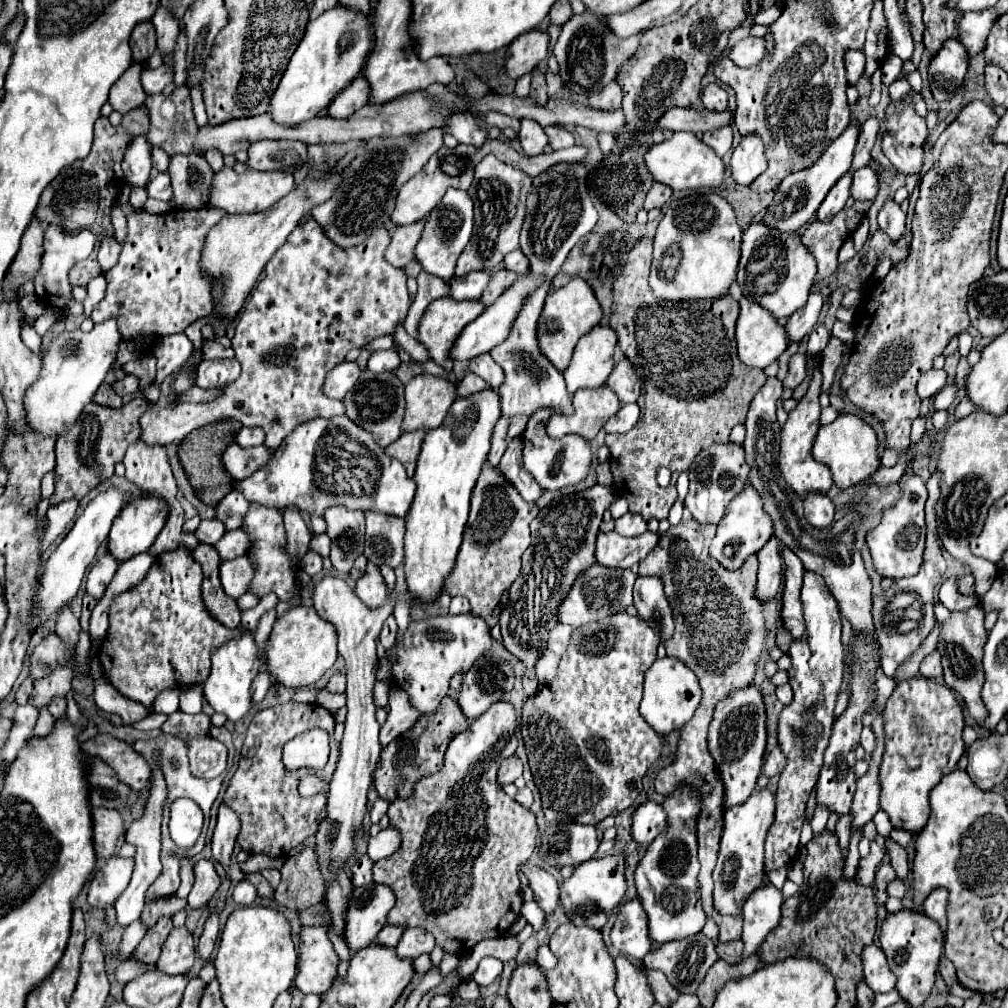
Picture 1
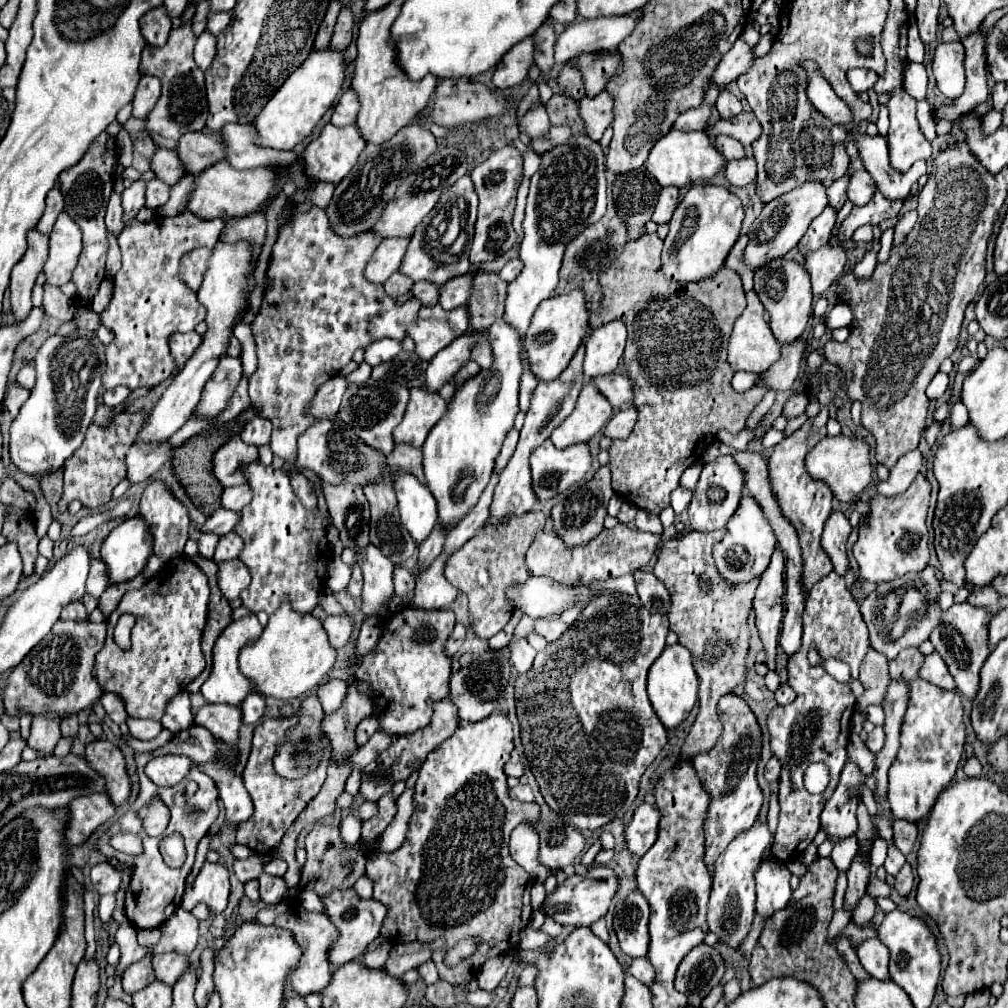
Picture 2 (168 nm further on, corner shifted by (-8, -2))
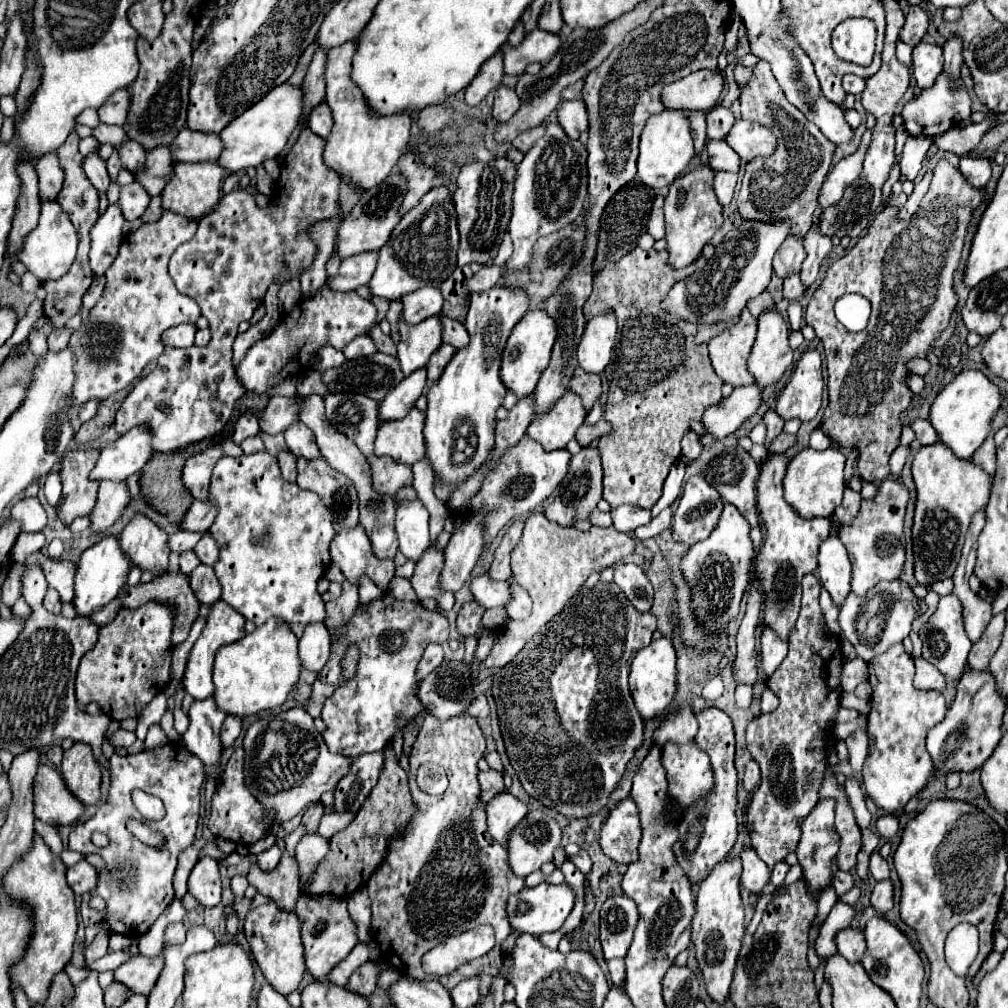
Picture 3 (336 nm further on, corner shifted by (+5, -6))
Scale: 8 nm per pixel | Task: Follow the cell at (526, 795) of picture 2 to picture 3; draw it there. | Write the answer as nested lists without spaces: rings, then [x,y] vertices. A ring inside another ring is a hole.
[[[481,771],[479,773],[479,783],[481,783],[481,791],[495,791],[497,795],[499,793],[507,793],[503,777],[497,771],[487,771],[487,773]]]

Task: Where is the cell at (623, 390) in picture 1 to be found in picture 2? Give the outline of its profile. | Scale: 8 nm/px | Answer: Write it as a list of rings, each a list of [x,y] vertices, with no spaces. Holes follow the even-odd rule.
[[[598,375],[592,379],[598,391],[612,403],[612,407],[626,407],[632,403],[632,383],[628,375]]]

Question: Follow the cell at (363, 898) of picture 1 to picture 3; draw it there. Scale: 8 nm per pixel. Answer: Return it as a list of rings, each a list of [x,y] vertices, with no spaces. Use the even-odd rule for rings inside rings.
[[[305,891],[299,893],[297,905],[295,905],[297,917],[303,919],[303,947],[305,947],[305,963],[307,971],[315,979],[325,979],[329,971],[345,959],[345,955],[359,943],[357,937],[357,923],[351,919],[347,911],[347,899],[345,897],[335,897],[331,893],[325,895],[307,895]]]

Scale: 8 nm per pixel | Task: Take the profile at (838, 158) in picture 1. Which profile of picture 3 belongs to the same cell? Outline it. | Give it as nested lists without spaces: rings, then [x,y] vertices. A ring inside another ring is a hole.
[[[785,219],[773,223],[743,221],[737,229],[725,235],[721,245],[717,245],[713,259],[707,261],[707,267],[701,271],[701,279],[697,271],[689,279],[675,283],[661,307],[669,313],[697,323],[719,323],[733,315],[739,315],[749,299],[757,297],[767,289],[773,275],[773,255],[789,233],[791,223]]]

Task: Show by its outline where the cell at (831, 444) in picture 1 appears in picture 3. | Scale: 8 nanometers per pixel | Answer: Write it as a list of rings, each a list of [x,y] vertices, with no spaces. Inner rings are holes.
[[[807,447],[799,451],[783,479],[785,501],[795,507],[795,511],[803,517],[831,517],[833,511],[843,503],[843,469],[845,469],[845,455],[837,447],[829,447],[825,451],[817,451]]]

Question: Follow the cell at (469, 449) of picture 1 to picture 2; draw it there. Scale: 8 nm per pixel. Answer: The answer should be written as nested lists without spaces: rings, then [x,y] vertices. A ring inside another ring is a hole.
[[[498,319],[488,327],[492,345],[492,367],[482,369],[456,389],[448,401],[448,413],[432,427],[424,451],[426,485],[438,501],[438,521],[456,527],[456,523],[478,503],[490,481],[494,459],[502,447],[506,433],[514,427],[518,413],[518,385],[522,377],[520,333],[506,319]]]

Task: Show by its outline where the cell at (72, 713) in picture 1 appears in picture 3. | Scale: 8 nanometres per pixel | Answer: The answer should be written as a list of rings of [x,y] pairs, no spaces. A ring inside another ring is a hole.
[[[35,821],[35,833],[49,845],[49,849],[61,857],[61,851],[63,851],[63,843],[61,843],[61,837],[57,833],[57,827],[53,825],[47,825],[47,823],[41,823],[41,821]]]

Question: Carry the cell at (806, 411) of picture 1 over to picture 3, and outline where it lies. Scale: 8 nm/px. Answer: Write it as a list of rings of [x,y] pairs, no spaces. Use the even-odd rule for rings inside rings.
[[[771,453],[759,469],[757,481],[757,507],[761,521],[765,525],[765,541],[755,559],[755,573],[761,583],[765,607],[763,607],[763,623],[769,625],[781,639],[787,639],[801,605],[801,579],[805,573],[813,573],[817,569],[817,549],[819,543],[829,535],[831,521],[825,517],[805,519],[797,515],[797,511],[783,499],[783,477],[789,465],[787,453]]]

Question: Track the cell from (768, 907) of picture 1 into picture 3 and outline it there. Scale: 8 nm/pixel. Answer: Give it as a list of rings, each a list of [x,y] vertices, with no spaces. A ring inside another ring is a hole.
[[[745,847],[741,851],[741,861],[743,861],[743,875],[741,875],[741,887],[753,893],[755,897],[761,895],[763,887],[769,883],[771,869],[757,857],[753,847]]]

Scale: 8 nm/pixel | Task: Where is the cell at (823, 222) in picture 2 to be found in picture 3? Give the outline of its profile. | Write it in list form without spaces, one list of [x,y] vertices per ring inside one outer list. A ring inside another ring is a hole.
[[[789,235],[773,259],[773,271],[783,279],[793,275],[793,273],[799,273],[805,257],[807,257],[807,253],[803,247],[803,239]]]

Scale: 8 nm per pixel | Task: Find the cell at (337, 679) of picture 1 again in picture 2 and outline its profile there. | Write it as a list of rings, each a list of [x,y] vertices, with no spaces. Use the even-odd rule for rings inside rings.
[[[330,679],[318,687],[316,695],[318,695],[318,701],[320,701],[324,713],[326,715],[334,713],[346,697],[346,681],[344,679]]]

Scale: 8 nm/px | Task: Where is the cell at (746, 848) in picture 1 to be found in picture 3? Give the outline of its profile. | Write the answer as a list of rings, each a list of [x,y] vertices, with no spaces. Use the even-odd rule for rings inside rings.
[[[731,857],[725,863],[719,863],[707,879],[699,885],[695,917],[693,917],[693,933],[691,941],[697,949],[697,961],[703,971],[709,997],[723,1003],[729,995],[729,985],[733,979],[737,955],[741,951],[741,939],[745,933],[743,927],[743,901],[739,895],[739,877],[741,877],[741,859]]]

